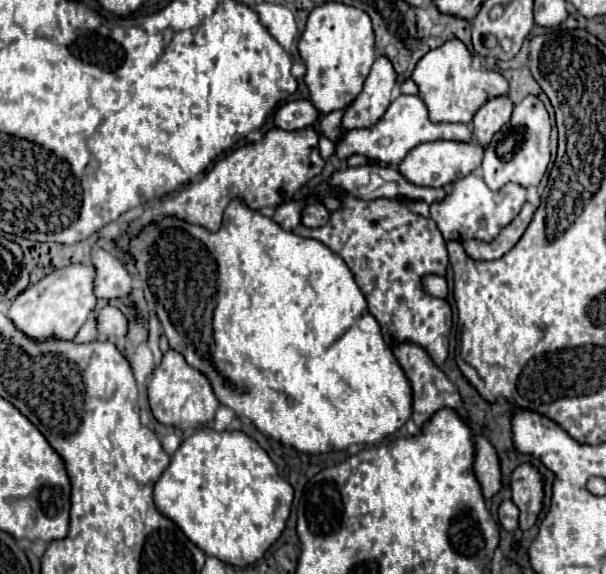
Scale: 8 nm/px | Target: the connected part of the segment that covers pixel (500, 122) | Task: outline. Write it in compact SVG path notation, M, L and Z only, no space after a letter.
M506 96L490 98L474 116L474 136L476 142L484 148L490 144L490 138L506 124L510 122L512 114L512 102Z

